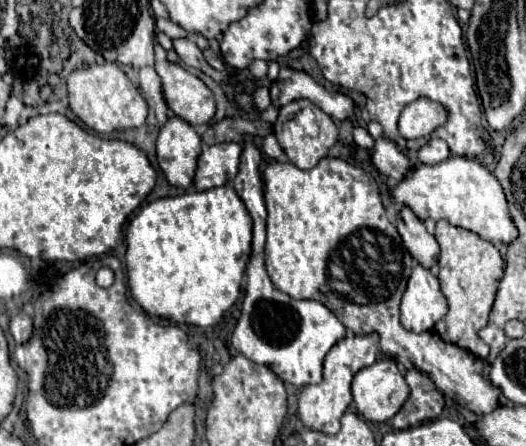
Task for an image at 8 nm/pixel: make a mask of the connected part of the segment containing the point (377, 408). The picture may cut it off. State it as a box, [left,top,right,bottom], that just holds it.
[352,359,410,423]

